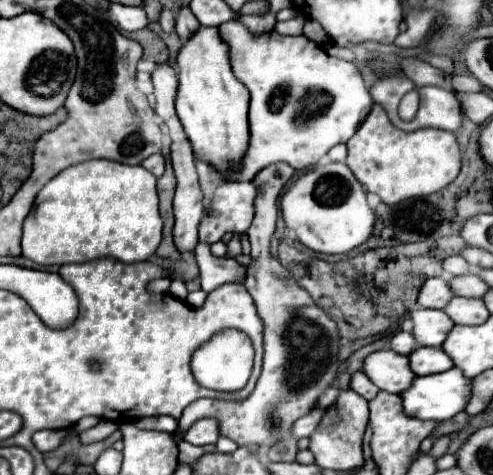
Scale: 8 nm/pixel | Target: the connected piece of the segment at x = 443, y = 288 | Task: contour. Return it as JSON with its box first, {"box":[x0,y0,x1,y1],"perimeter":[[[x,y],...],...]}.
{"box":[418,278,452,308],"perimeter":[[[430,278],[424,282],[418,294],[418,304],[422,308],[444,308],[452,298],[452,290],[448,288],[448,280],[444,278]]]}

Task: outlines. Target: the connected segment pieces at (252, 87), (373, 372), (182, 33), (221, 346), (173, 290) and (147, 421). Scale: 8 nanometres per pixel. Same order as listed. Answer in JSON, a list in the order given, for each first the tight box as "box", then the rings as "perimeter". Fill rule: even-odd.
[{"box":[218,20,374,180],"perimeter":[[[236,20],[220,24],[218,32],[230,48],[230,64],[234,76],[250,90],[250,148],[244,156],[244,168],[236,176],[228,176],[228,180],[252,180],[260,168],[272,162],[288,162],[296,170],[306,170],[318,164],[332,146],[348,142],[356,128],[370,114],[374,100],[366,80],[356,70],[356,66],[352,62],[328,56],[306,36],[278,36],[276,32],[250,36],[250,32]],[[314,100],[318,106],[310,108],[310,102]]]},{"box":[362,350,416,394],"perimeter":[[[378,350],[364,358],[362,372],[376,384],[378,390],[400,394],[416,378],[408,368],[408,358],[392,350]]]},{"box":[176,8,200,40],"perimeter":[[[182,8],[178,12],[178,18],[176,18],[176,34],[182,38],[182,40],[188,40],[192,38],[196,32],[200,30],[200,22],[196,20],[196,16],[192,14],[190,8]]]},{"box":[190,328,254,392],"perimeter":[[[226,328],[218,334],[214,334],[210,340],[206,340],[196,352],[198,352],[198,364],[196,364],[196,352],[192,354],[192,362],[190,362],[190,368],[192,368],[192,374],[196,378],[196,382],[204,388],[210,388],[210,390],[216,390],[216,392],[238,392],[246,386],[248,378],[250,378],[250,372],[252,372],[252,360],[254,360],[254,352],[252,348],[248,348],[250,338],[240,332],[240,330],[234,330],[234,328]],[[232,354],[240,356],[240,358],[232,358]]]},{"box":[168,278,188,302],"perimeter":[[[174,278],[172,280],[172,284],[170,284],[170,290],[168,290],[174,298],[178,298],[178,300],[182,300],[182,302],[186,302],[186,296],[188,296],[188,290],[186,290],[186,284],[182,282],[182,280],[178,280],[178,278]]]},{"box":[134,416,178,433],"perimeter":[[[148,416],[148,418],[134,420],[134,426],[142,428],[142,430],[158,430],[174,433],[178,426],[178,420],[172,418],[172,416]]]}]

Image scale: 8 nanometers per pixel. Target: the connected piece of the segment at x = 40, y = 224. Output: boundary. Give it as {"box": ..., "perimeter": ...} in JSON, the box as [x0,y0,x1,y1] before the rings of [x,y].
{"box":[22,160,162,264],"perimeter":[[[88,160],[68,166],[36,196],[24,220],[22,256],[36,264],[72,264],[112,256],[132,264],[148,260],[162,240],[156,178],[144,166]]]}

